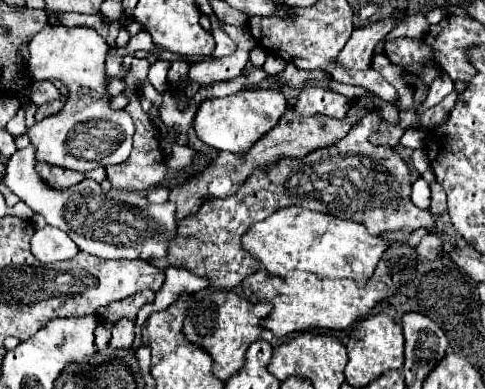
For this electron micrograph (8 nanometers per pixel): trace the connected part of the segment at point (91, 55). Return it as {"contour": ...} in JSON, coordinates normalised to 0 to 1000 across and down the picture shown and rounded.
{"contour":[[[97,64],[60,111],[64,147],[56,183],[70,206],[126,206],[142,242],[122,290],[72,316],[56,347],[76,383],[76,414],[118,424],[130,434],[188,440],[196,429],[245,424],[266,409],[274,362],[274,311],[258,280],[229,280],[225,213],[216,188],[221,111],[184,69]]]}

